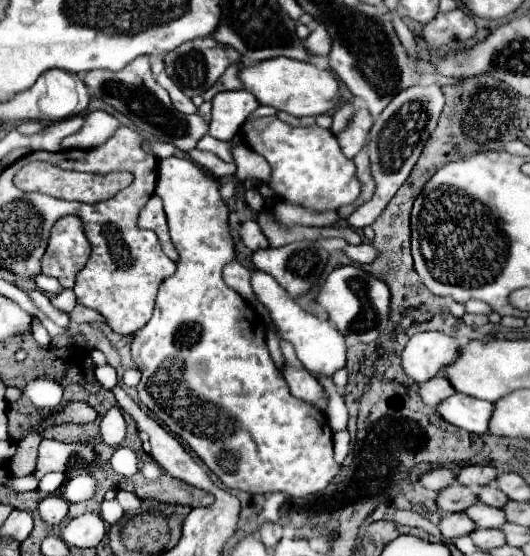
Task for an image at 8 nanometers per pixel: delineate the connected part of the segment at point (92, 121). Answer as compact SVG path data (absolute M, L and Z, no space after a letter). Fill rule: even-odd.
M94 110L86 116L86 124L78 134L67 136L61 142L62 149L72 148L94 148L100 146L106 138L114 134L118 128L118 120L104 112L104 110Z

